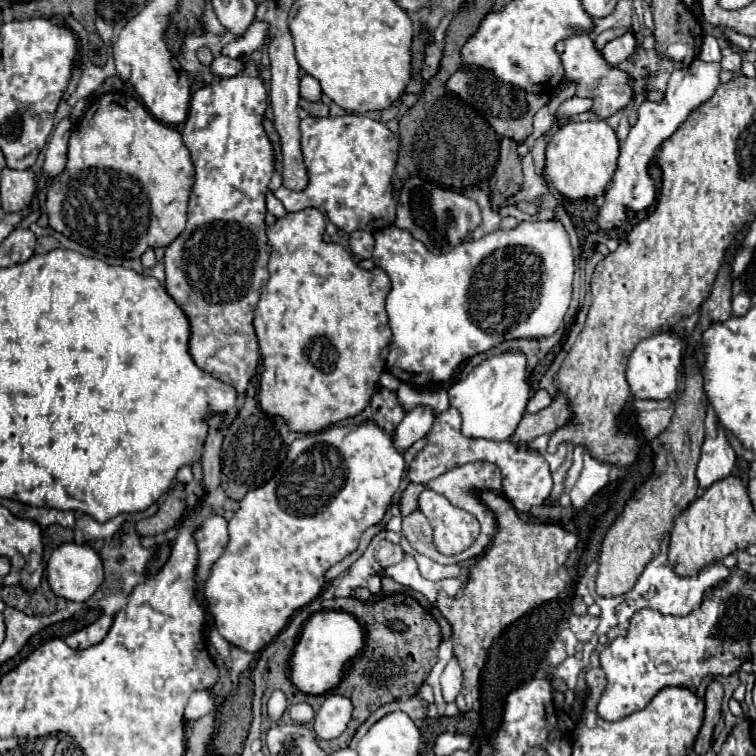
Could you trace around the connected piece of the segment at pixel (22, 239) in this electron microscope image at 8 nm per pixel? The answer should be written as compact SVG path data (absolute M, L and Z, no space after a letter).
M16 228L14 230L14 264L26 262L28 258L32 258L34 250L36 250L34 232L24 230L24 228Z

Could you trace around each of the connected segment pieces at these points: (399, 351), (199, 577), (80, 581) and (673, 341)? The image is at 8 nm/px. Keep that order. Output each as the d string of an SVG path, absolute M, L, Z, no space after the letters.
M536 220L536 222L522 222L518 228L514 230L506 230L506 232L492 232L486 234L480 240L474 242L462 242L460 246L456 246L454 250L450 250L448 254L432 254L426 250L424 244L420 244L420 240L412 238L410 232L404 232L400 228L396 228L394 224L376 230L374 232L374 254L372 260L378 268L382 268L392 282L392 288L386 296L386 312L388 312L388 322L392 328L392 342L390 342L390 352L386 358L386 368L390 374L394 374L400 382L404 384L412 384L412 386L426 386L426 384L448 384L456 372L456 368L470 356L480 354L480 352L488 352L490 348L494 348L494 344L502 342L506 336L508 338L544 338L544 336L552 336L558 326L562 324L562 318L570 306L570 298L572 298L572 280L574 280L574 272L576 272L576 252L570 244L570 238L564 230L564 226L558 220Z
M212 514L208 516L196 532L198 542L198 568L196 568L196 584L208 578L210 566L220 558L228 544L228 522L224 516Z
M68 542L58 546L48 564L46 564L46 576L50 582L50 588L56 596L62 596L66 600L74 600L74 602L84 602L88 600L96 588L102 584L104 580L104 568L102 568L102 560L98 556L98 552L88 546L88 544L76 544L76 542Z
M676 330L660 332L652 338L642 340L630 354L626 368L626 380L630 384L632 394L636 398L652 398L652 400L670 398L670 394L678 388L678 376L680 376L684 352L686 352L686 340Z

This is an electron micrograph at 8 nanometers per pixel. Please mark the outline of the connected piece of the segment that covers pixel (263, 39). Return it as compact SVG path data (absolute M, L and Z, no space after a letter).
M256 20L240 40L234 40L234 42L226 44L222 48L222 54L228 56L228 58L236 58L236 56L248 54L248 52L252 54L258 48L266 46L270 38L272 36L268 36L268 24L264 24L264 20Z

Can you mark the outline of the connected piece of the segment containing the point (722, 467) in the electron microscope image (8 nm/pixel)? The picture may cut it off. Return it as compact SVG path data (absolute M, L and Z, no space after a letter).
M716 424L716 426L718 426L716 438L704 440L702 458L700 458L698 470L696 470L696 478L702 488L708 488L716 480L726 478L736 464L736 454L726 438L724 428L720 424Z

